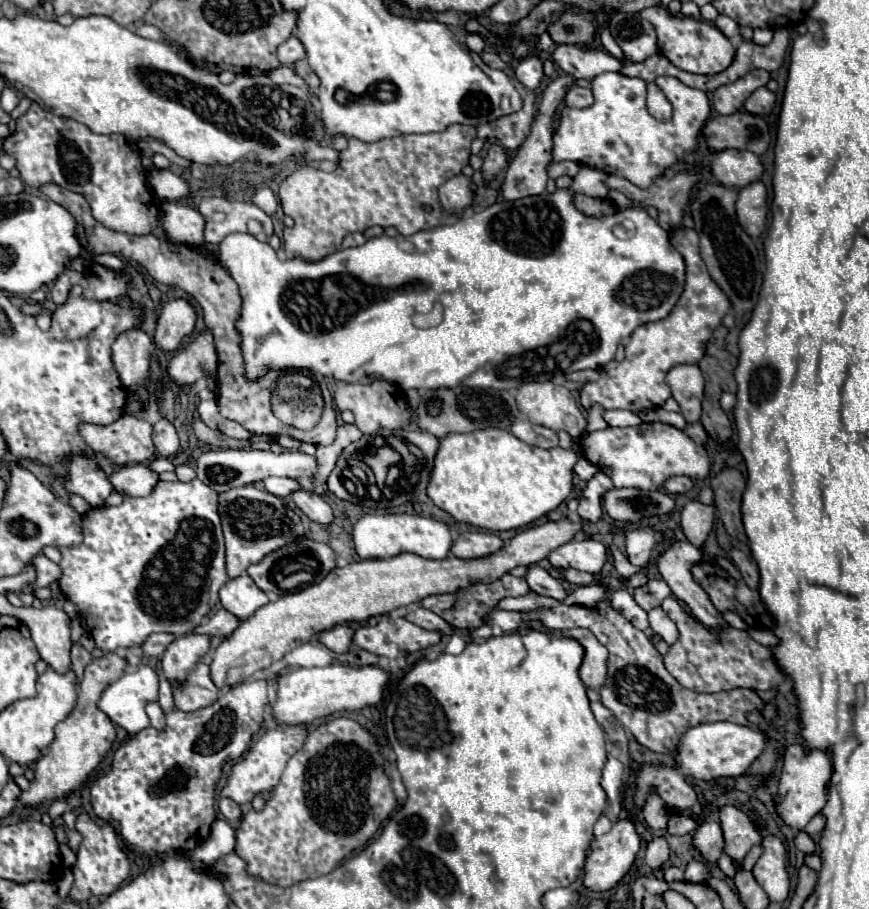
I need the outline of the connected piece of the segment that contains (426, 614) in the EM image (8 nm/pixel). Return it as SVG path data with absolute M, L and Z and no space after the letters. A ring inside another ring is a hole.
M416 607L414 611L410 611L406 615L406 619L412 621L412 623L416 623L416 625L420 625L420 627L424 627L424 629L440 629L446 635L454 633L452 625L448 625L442 617L438 617L436 613L432 613L430 609L424 609L424 607Z

